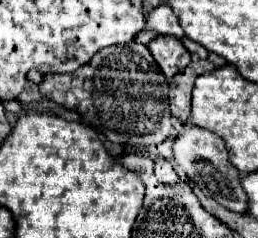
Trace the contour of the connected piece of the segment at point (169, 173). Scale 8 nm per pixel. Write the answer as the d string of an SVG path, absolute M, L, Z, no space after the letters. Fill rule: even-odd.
M161 159L155 163L154 172L158 180L163 184L175 184L179 176L175 174L173 166L166 160Z

